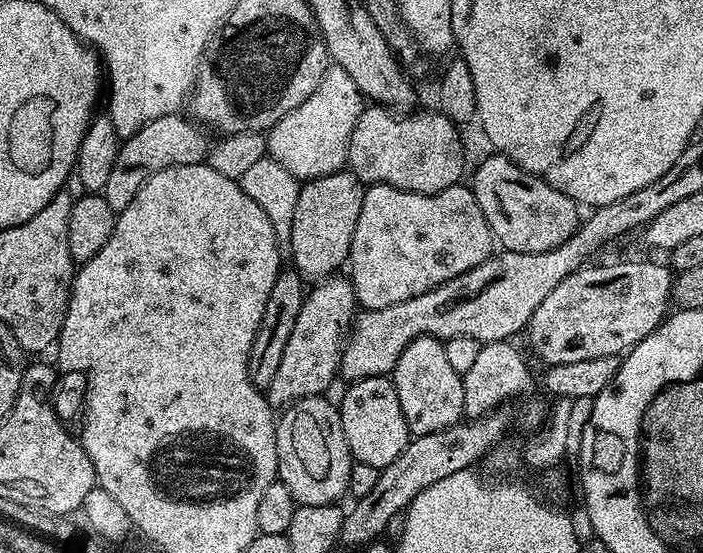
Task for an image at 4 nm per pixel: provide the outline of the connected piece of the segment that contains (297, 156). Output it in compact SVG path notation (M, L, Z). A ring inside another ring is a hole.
M329 66L326 74L322 74L322 82L314 86L314 94L310 94L310 98L306 98L302 106L294 106L290 114L283 116L276 125L268 129L268 156L278 162L278 165L284 166L300 182L341 171L348 163L348 147L350 134L354 134L354 122L358 122L365 107L365 97L361 96L358 86L354 86L354 78L350 78L350 74L346 74L346 70L338 66Z

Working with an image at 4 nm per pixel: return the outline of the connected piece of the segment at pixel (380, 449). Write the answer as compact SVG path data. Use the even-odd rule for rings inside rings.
M367 376L351 381L344 397L338 400L342 434L346 434L346 446L353 461L366 462L366 466L382 469L390 466L402 450L406 450L410 433L402 405L398 403L398 390L394 390L388 376Z

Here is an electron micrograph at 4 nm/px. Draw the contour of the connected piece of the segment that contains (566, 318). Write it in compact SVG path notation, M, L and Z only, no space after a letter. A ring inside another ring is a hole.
M628 260L625 264L600 264L597 268L585 266L562 278L550 294L546 294L542 306L534 310L526 329L526 337L532 348L545 360L545 365L582 362L585 358L620 356L627 353L642 338L646 338L669 315L672 300L673 273L660 264L648 260Z

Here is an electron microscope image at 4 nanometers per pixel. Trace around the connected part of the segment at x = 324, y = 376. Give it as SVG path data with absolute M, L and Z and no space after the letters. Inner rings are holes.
M347 275L327 276L315 285L316 288L307 293L302 302L302 310L298 310L298 322L294 322L294 331L286 342L286 351L282 354L282 363L274 374L274 382L266 390L269 404L273 409L283 410L296 400L307 396L318 396L327 393L327 388L338 380L340 359L344 353L345 343L351 333L353 323L358 315L358 303L351 279Z

